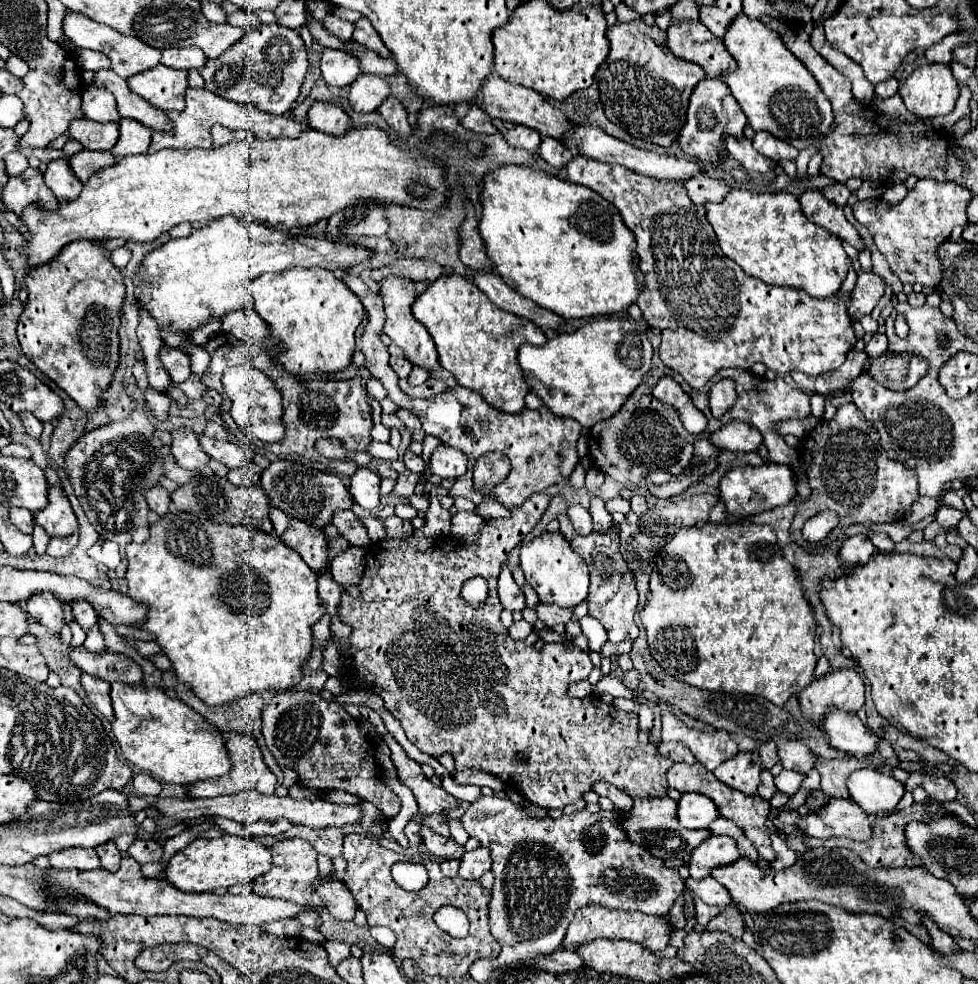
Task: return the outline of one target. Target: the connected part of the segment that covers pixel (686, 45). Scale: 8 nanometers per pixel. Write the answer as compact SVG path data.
M700 21L672 23L666 33L670 51L684 61L700 65L710 79L724 79L726 71L734 71L734 67L738 67L722 39L710 35Z

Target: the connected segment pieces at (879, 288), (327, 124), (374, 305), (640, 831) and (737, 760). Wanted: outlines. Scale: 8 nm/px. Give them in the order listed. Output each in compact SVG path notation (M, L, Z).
M860 269L854 291L852 291L852 301L848 307L850 317L860 319L862 315L870 315L876 303L880 301L880 297L884 295L884 287L886 283L880 279L880 275L876 275L874 271L868 273Z
M312 103L308 111L308 125L330 135L344 135L350 127L350 117L340 105L334 103Z
M346 275L344 283L360 297L362 305L368 311L368 325L364 329L358 349L366 357L366 367L368 367L370 375L380 379L380 383L388 391L390 401L394 401L398 407L408 409L420 417L422 429L426 431L426 435L438 437L444 445L456 447L468 457L468 471L466 471L466 475L462 475L462 479L458 479L452 485L452 489L450 489L452 497L466 497L470 501L474 501L476 505L482 503L484 495L476 493L472 489L472 467L474 467L476 459L480 455L484 455L486 451L506 453L512 463L512 471L506 477L506 481L502 481L502 493L500 493L500 503L504 503L508 507L522 505L532 493L546 493L546 495L554 497L568 485L570 473L572 473L574 465L578 463L576 441L578 441L580 429L582 429L578 421L560 419L560 417L552 415L546 407L540 407L540 409L524 407L524 411L520 411L520 413L504 413L504 411L490 407L476 393L472 393L470 389L464 389L460 385L452 391L444 391L430 399L414 399L414 397L406 395L398 387L398 375L394 375L394 371L388 365L390 355L386 351L386 345L378 339L378 333L384 327L382 297L372 293L362 283L362 279L356 275Z
M654 797L654 799L636 799L632 813L628 815L628 819L622 823L622 829L628 833L628 837L646 847L652 855L660 857L660 859L668 859L668 857L684 857L690 855L694 851L694 847L698 847L698 843L702 843L704 839L712 837L712 831L708 829L684 829L678 823L678 803L670 797Z
M740 751L734 759L722 763L714 775L718 777L718 781L746 793L746 795L754 795L758 785L760 785L760 771L762 771L762 761L758 753L750 753L750 751Z

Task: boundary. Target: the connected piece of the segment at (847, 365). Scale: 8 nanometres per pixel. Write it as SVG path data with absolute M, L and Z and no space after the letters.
M852 349L844 361L844 365L836 371L828 371L818 377L808 377L804 373L790 373L794 383L802 389L808 389L810 393L820 393L820 395L834 395L834 397L844 397L850 393L850 383L862 373L862 365L868 361L864 351Z

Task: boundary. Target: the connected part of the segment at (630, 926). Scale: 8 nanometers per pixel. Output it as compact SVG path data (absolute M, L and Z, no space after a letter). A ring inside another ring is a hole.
M582 907L576 911L574 921L570 923L566 937L562 941L562 949L576 949L582 943L594 941L594 939L626 939L626 941L634 941L642 947L646 947L648 951L662 951L668 945L668 937L670 937L670 927L666 919L656 919L654 915L642 915L638 911L618 911L618 909L606 909L606 907Z

